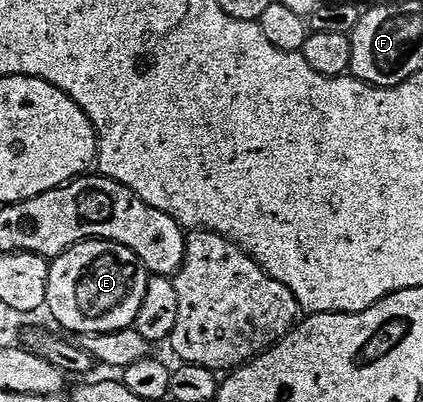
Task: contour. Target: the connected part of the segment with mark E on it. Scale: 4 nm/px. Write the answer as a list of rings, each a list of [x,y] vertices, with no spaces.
[[[84,240],[81,244],[67,248],[49,263],[46,312],[65,328],[63,329],[65,333],[76,332],[75,334],[80,336],[89,336],[126,330],[136,323],[142,298],[146,296],[149,275],[148,269],[140,261],[138,254],[134,254],[134,250],[116,244],[112,240]]]

